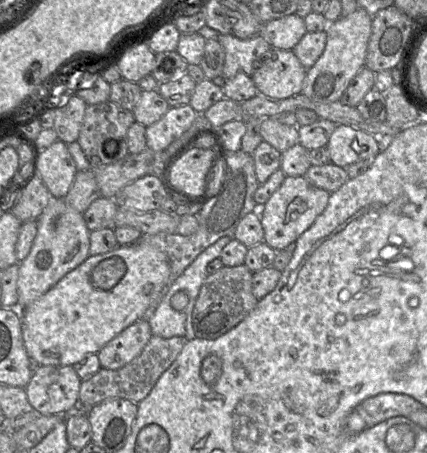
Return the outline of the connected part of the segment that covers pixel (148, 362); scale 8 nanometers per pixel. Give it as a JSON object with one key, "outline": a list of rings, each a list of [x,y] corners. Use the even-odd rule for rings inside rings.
{"outline":[[[152,335],[142,352],[117,370],[102,368],[93,376],[83,379],[79,390],[79,405],[88,409],[106,399],[122,398],[141,402],[150,393],[160,376],[175,361],[187,339],[185,336],[162,338]]]}

